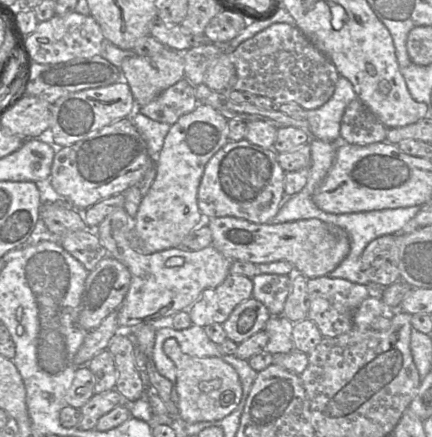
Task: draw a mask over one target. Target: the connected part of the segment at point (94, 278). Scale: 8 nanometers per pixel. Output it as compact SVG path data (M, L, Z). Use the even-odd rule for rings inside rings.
M107 255L89 272L78 310L77 324L87 332L95 329L123 303L129 290L128 268Z

